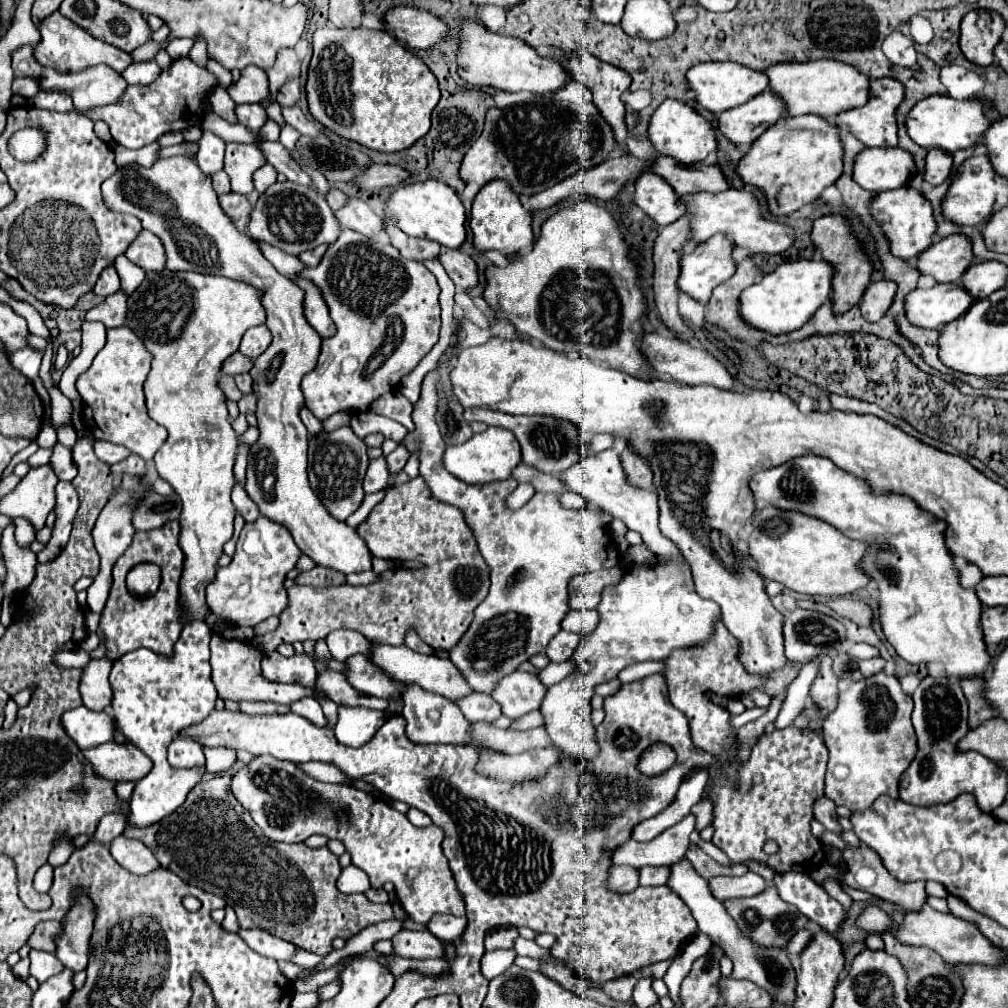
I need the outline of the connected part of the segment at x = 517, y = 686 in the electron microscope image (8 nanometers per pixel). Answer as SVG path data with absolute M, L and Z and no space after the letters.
M515 671L499 681L497 691L493 691L493 699L501 705L501 711L509 719L517 719L533 709L539 709L547 687L537 679L537 675Z

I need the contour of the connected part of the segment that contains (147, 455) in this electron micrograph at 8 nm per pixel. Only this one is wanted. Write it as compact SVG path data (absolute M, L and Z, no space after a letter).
M129 327L107 329L107 343L93 359L91 367L79 375L77 391L83 399L83 421L93 431L95 439L121 443L145 461L151 461L157 449L165 443L167 431L153 423L147 415L143 383L151 365L149 351L141 337L137 337Z

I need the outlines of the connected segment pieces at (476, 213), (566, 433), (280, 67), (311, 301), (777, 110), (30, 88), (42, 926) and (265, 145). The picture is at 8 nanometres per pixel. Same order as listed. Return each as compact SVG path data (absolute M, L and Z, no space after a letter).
M493 181L487 183L475 197L473 209L471 209L471 221L469 221L471 233L473 233L473 247L477 251L499 251L505 257L511 257L519 253L521 247L529 247L533 243L533 231L531 231L531 217L519 203L519 197L509 191L509 185L505 181Z
M469 407L465 409L465 419L471 421L481 421L493 427L503 427L509 429L515 439L521 445L521 457L527 465L543 471L543 473L561 473L565 467L571 467L581 459L581 449L587 447L585 437L573 423L561 423L557 419L545 419L545 417L515 417L515 415L505 415L501 411L493 409L483 409L483 407Z
M281 49L277 53L277 59L271 69L267 69L269 87L271 87L271 99L277 97L277 91L281 89L281 83L285 83L291 77L299 77L299 59L293 49Z
M297 283L297 285L305 291L303 311L305 311L307 323L313 325L313 329L321 337L331 337L335 333L335 327L333 327L333 321L329 319L329 311L325 307L325 301L317 295L317 289L313 287L313 283Z
M769 89L719 115L719 131L735 145L751 145L767 127L785 115L785 103Z
M15 77L15 81L13 81L13 93L21 95L25 99L33 97L39 89L41 87L39 87L39 83L37 83L35 77Z
M45 921L45 923L39 923L33 931L33 935L29 937L29 945L33 949L39 949L39 951L47 951L47 953L53 953L55 951L55 939L63 933L63 927L59 921Z
M259 139L257 147L263 151L265 161L277 169L277 173L283 173L289 181L301 183L301 185L313 185L309 175L299 167L297 161L291 159L291 153L287 147L283 147L279 141L265 141Z

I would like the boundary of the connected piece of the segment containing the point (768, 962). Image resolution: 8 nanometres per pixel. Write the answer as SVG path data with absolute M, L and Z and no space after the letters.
M681 861L681 863L677 863L677 867L671 867L671 877L669 877L667 885L673 891L677 891L677 895L691 909L699 931L707 933L713 943L725 947L727 957L735 965L733 973L731 973L733 979L749 979L755 985L759 985L765 991L769 991L773 995L773 999L777 999L775 1007L793 1003L795 975L793 975L791 961L787 959L787 953L781 951L781 949L767 949L767 947L757 947L755 943L749 943L749 939L745 939L745 935L741 935L741 931L737 931L737 923L733 923L733 919L725 911L723 903L713 899L713 895L709 891L709 883L697 875L697 871L693 869L693 865L689 861Z

